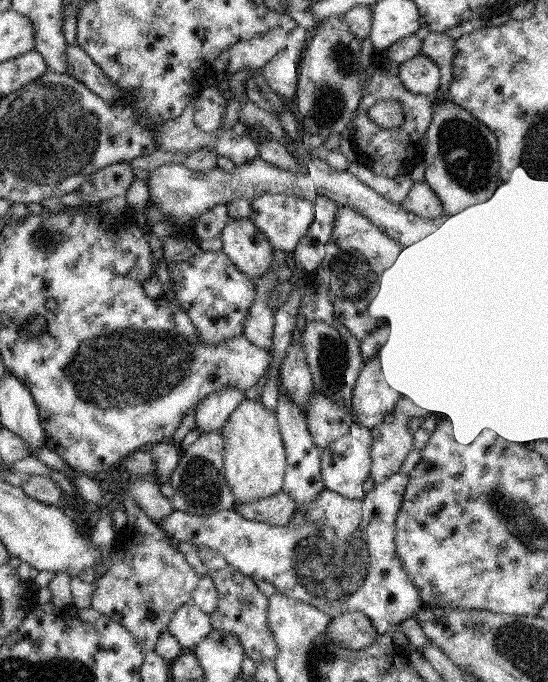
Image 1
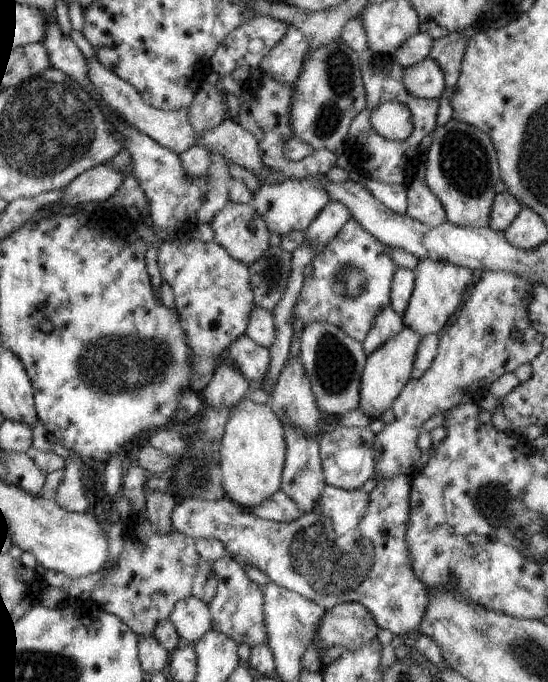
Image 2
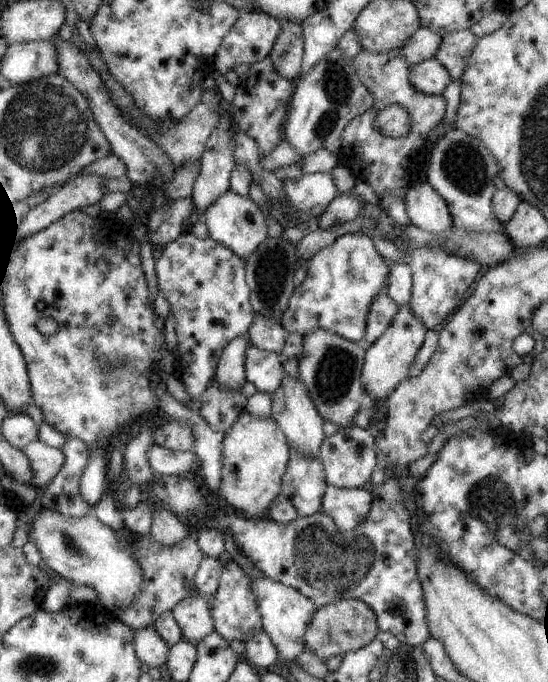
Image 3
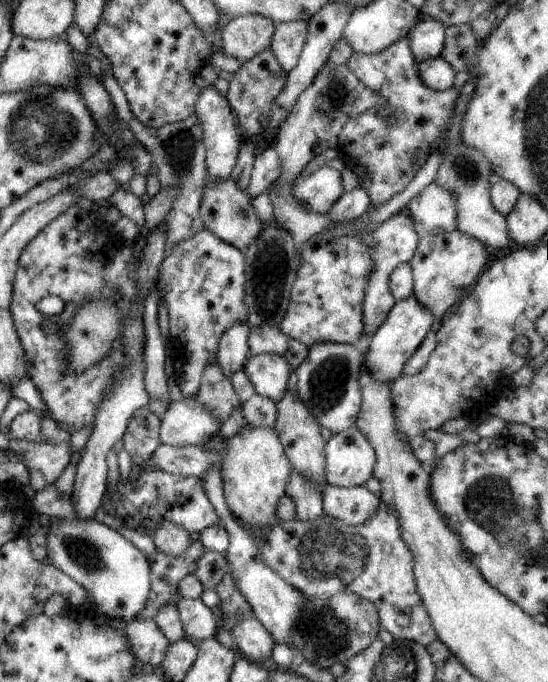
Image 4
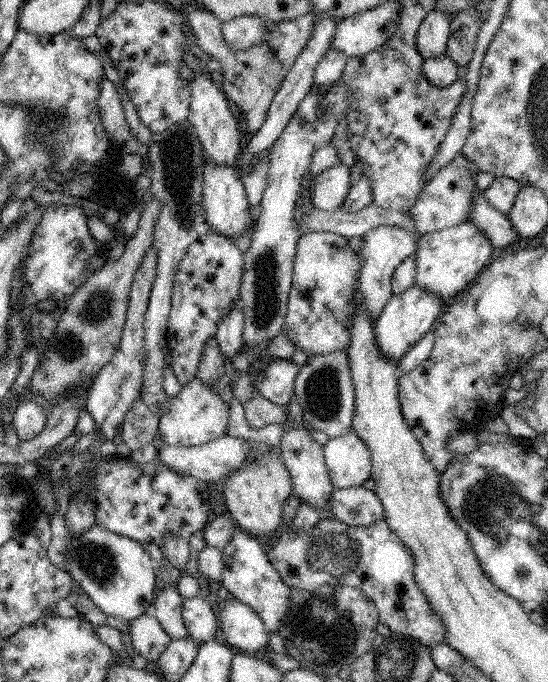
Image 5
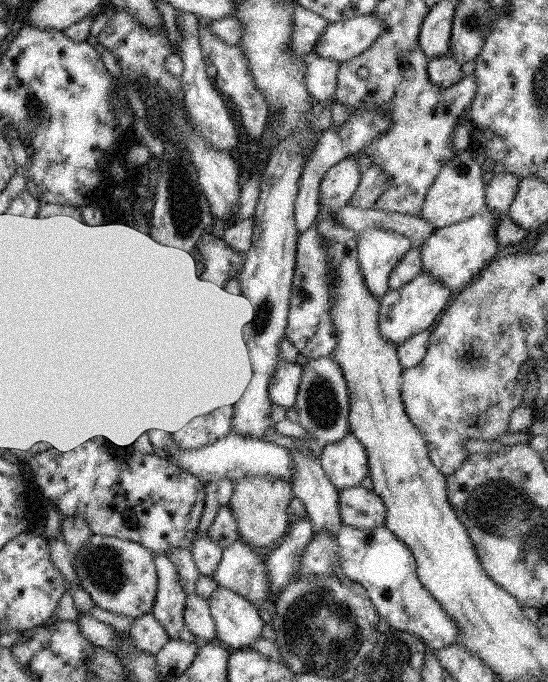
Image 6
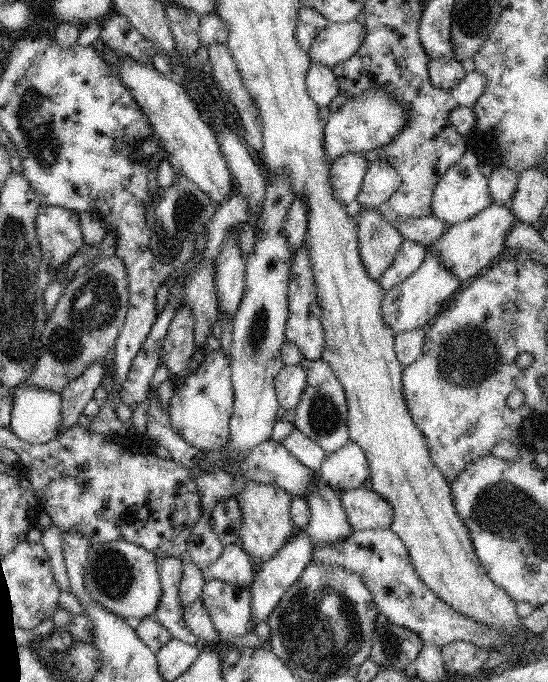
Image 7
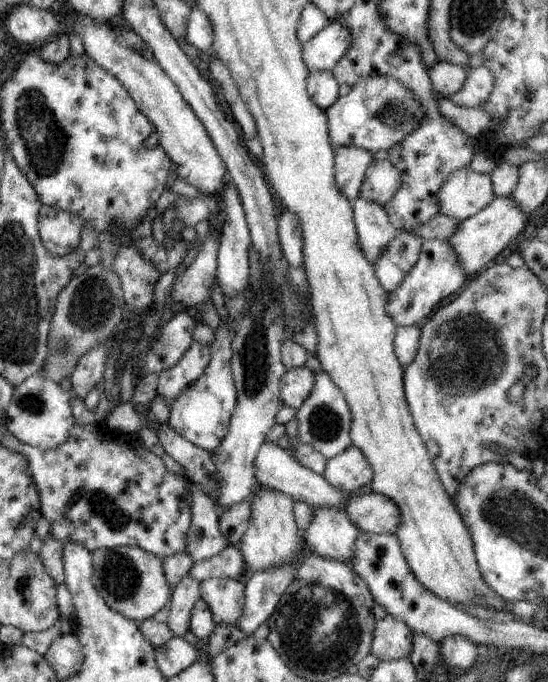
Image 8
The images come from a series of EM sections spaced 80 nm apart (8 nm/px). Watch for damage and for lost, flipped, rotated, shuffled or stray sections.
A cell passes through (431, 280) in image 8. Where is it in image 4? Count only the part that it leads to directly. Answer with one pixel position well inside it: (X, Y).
(403, 331)

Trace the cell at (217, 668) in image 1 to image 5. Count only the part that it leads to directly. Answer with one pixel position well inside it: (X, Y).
(208, 679)

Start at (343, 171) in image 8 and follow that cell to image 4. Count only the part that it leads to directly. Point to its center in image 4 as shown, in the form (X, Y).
(318, 193)

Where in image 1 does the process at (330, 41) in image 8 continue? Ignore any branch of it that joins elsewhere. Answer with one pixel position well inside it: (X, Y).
(393, 18)

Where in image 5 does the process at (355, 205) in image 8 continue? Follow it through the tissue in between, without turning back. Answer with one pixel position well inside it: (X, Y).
(384, 248)

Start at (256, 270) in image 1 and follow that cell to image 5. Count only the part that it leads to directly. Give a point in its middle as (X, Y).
(224, 204)

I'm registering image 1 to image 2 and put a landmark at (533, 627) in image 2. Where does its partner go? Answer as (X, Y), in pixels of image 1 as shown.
(532, 621)

